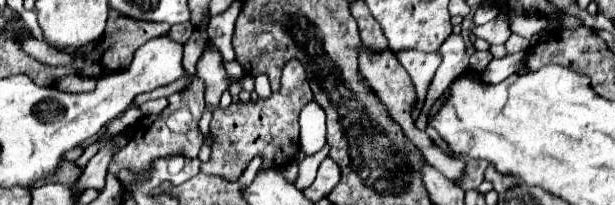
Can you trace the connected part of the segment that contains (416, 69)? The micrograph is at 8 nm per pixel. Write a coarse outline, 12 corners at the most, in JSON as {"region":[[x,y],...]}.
{"region":[[398,52],[398,62],[410,74],[418,106],[440,66],[440,52]]}

